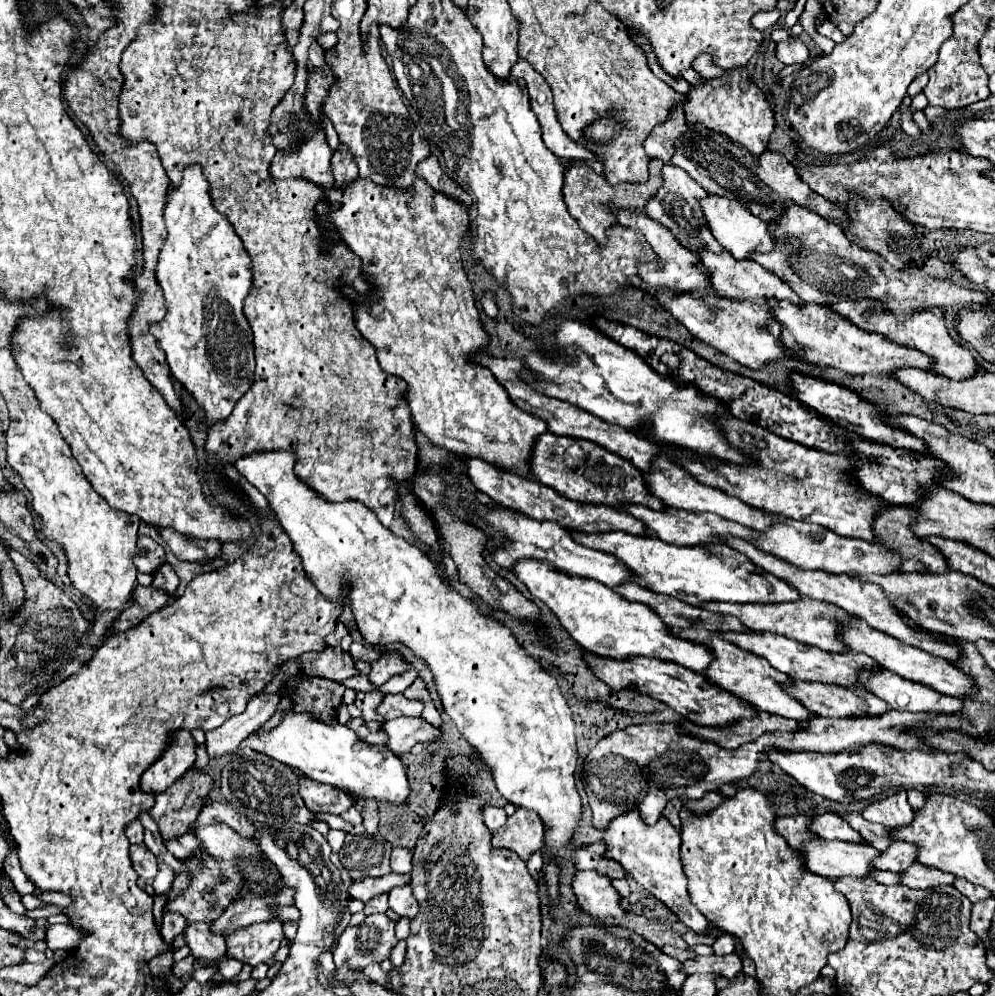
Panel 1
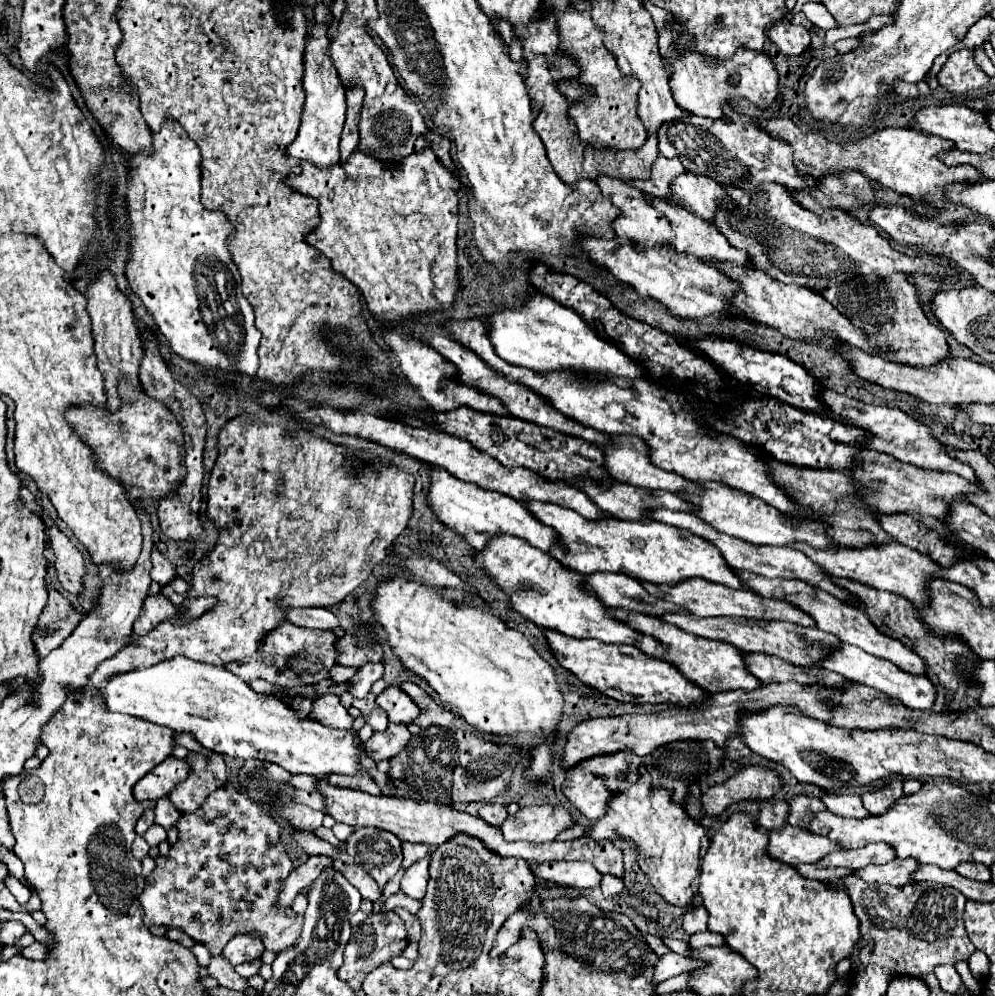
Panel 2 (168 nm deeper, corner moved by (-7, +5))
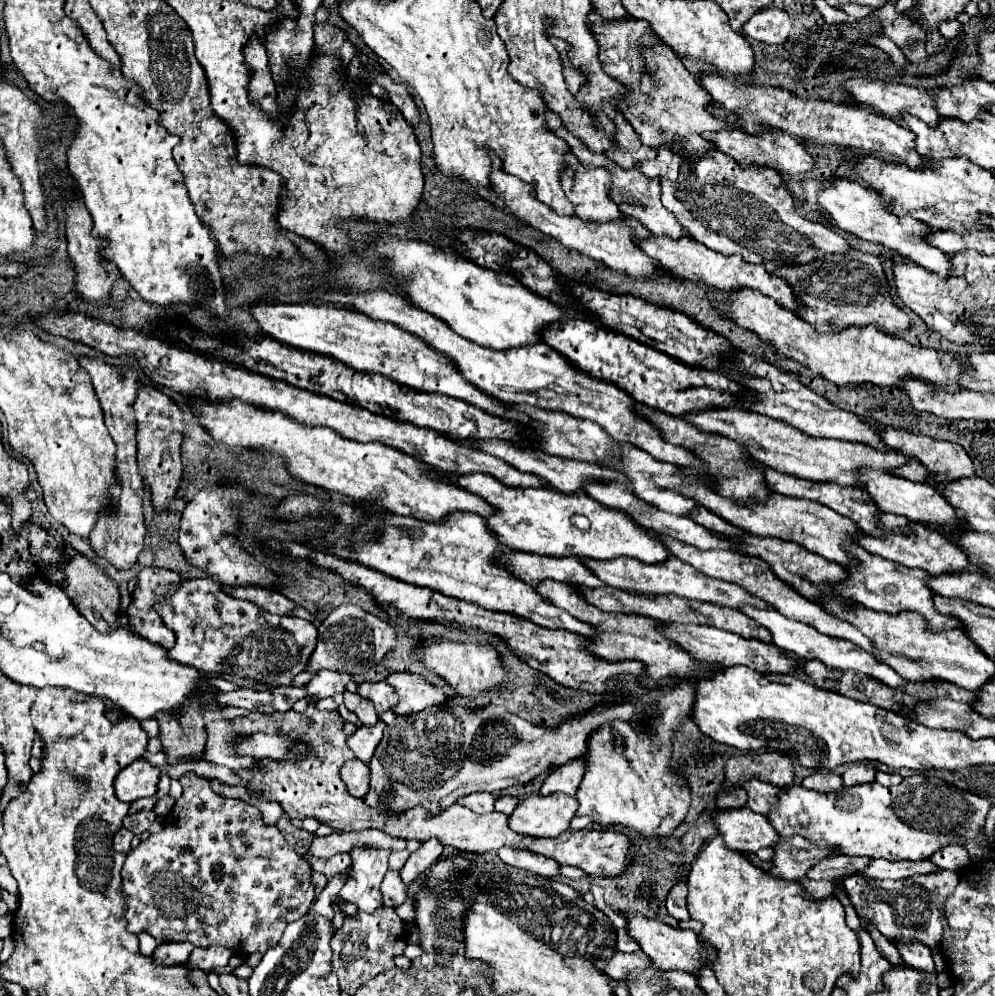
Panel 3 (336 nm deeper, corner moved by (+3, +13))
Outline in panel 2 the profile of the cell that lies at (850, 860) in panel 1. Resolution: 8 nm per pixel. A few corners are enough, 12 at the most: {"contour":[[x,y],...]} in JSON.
{"contour":[[808,829],[768,833],[766,853],[788,865],[816,863],[840,847]]}

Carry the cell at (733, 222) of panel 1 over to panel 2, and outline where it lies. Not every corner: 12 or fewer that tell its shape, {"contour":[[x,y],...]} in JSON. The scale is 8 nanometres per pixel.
{"contour":[[690,171],[672,181],[680,205],[708,223],[718,199],[720,183]]}

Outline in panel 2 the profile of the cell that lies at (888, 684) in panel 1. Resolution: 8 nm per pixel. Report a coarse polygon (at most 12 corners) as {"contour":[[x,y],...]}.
{"contour":[[840,641],[820,667],[932,709],[936,689],[924,675],[870,657]]}

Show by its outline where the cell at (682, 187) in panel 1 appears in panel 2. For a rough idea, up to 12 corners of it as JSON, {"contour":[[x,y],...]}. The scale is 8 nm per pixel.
{"contour":[[664,155],[652,163],[650,177],[632,187],[672,199],[670,183],[684,173],[680,161]]}

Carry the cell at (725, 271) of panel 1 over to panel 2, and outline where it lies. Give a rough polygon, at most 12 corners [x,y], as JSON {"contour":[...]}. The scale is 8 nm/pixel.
{"contour":[[648,197],[664,211],[678,253],[748,265],[718,229],[682,205]]}

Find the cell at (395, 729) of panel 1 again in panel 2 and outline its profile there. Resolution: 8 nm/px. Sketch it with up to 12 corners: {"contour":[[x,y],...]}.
{"contour":[[390,723],[364,743],[374,761],[394,757],[408,741],[406,725]]}

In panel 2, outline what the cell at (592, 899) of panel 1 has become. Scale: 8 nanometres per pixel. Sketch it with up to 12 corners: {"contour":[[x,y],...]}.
{"contour":[[586,861],[530,865],[548,883],[598,889],[602,875]]}

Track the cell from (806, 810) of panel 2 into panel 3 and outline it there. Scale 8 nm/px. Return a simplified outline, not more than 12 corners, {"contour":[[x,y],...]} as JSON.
{"contour":[[752,779],[744,785],[748,807],[768,815],[780,787]]}

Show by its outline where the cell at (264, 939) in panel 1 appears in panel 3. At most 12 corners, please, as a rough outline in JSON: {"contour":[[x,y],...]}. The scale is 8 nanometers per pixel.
{"contour":[[194,947],[190,967],[212,971],[226,967],[234,955],[230,947]]}

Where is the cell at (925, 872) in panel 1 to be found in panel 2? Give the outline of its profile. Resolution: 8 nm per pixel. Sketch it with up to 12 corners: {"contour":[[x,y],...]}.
{"contour":[[912,859],[856,869],[862,881],[908,885],[918,869]]}

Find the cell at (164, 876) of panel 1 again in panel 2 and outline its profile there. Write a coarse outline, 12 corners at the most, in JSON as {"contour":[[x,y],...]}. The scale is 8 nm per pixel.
{"contour":[[152,825],[142,837],[150,847],[158,847],[166,839],[160,825]]}

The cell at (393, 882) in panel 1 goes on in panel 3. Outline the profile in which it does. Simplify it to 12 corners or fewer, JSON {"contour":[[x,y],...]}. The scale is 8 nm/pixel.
{"contour":[[336,853],[330,859],[310,859],[314,871],[328,879],[344,875],[350,881],[350,853]]}

